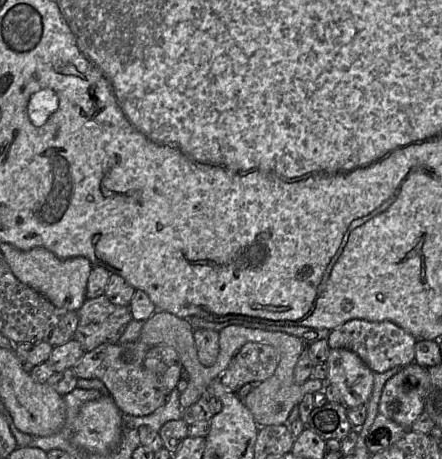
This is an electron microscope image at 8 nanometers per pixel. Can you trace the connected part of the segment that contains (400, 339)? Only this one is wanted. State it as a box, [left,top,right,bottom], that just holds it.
[327,319,417,373]

